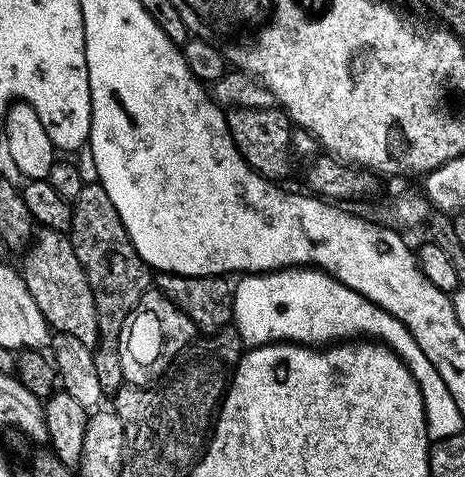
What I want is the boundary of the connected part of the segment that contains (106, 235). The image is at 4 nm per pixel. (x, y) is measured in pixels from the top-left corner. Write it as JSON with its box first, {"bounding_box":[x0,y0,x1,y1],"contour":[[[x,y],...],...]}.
{"bounding_box":[69,184,153,395],"contour":[[[84,184],[81,195],[77,195],[71,206],[69,236],[73,251],[77,251],[77,263],[81,263],[85,279],[89,279],[93,303],[97,303],[99,342],[93,346],[93,363],[97,367],[104,394],[114,395],[125,384],[119,354],[121,327],[125,327],[125,319],[129,311],[133,311],[137,299],[141,299],[141,295],[152,288],[153,273],[141,255],[137,255],[137,247],[133,247],[129,239],[129,231],[125,231],[123,217],[117,215],[113,199],[105,195],[105,187],[101,184]]]}

